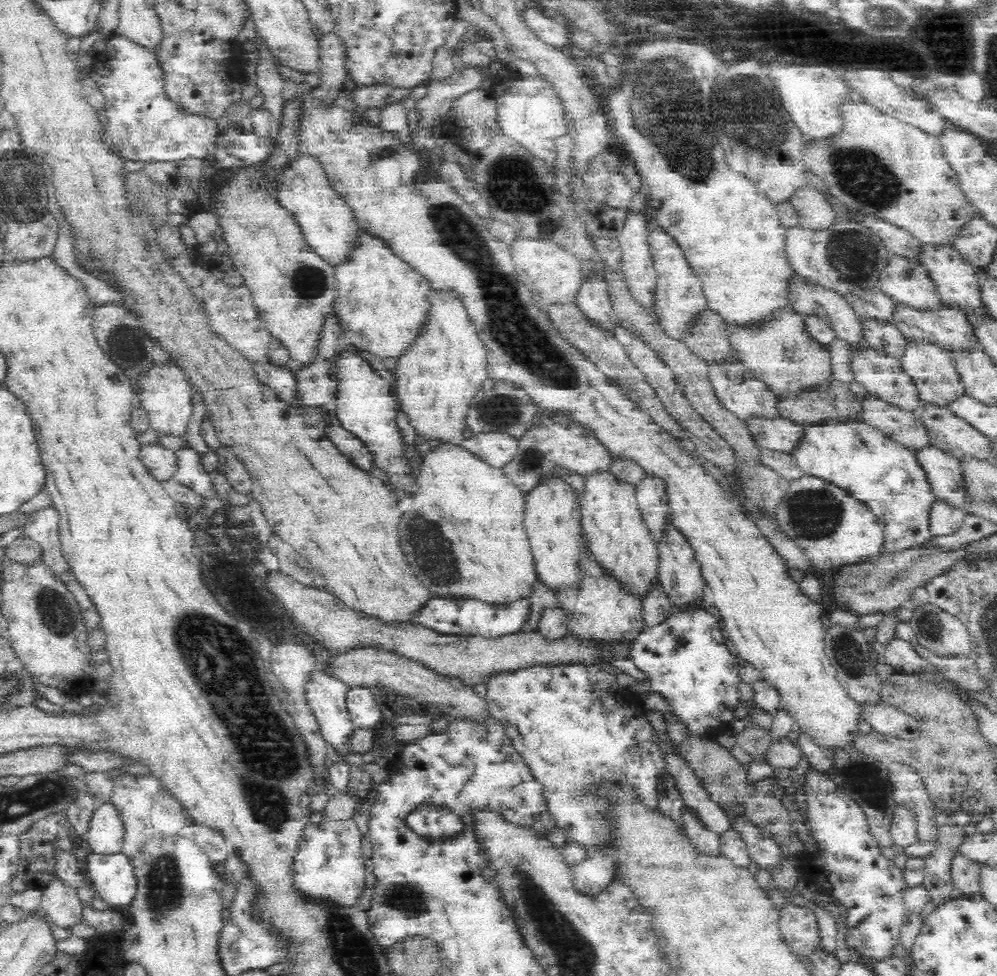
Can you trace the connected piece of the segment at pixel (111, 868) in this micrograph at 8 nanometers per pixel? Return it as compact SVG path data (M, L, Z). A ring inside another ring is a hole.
M121 851L110 855L90 853L86 861L86 876L96 897L125 910L134 901L138 887L131 859Z

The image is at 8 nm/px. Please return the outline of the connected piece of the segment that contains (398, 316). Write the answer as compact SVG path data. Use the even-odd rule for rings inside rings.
M359 227L345 257L333 267L336 298L333 315L351 347L384 358L400 358L412 344L429 309L429 282L382 240Z

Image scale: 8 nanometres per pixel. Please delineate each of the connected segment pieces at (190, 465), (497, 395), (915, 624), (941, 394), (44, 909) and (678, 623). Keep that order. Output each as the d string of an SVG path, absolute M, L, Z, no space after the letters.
M189 446L176 451L176 458L177 469L173 474L173 480L192 490L204 503L208 500L220 500L212 486L212 478L209 478L209 473L205 472L201 463L200 453Z
M487 379L471 400L466 414L466 428L473 433L504 432L518 439L534 426L534 414L538 409L523 389L506 381Z
M932 603L915 606L909 621L916 641L938 655L969 656L970 638L966 626L956 615Z
M907 339L899 362L902 371L912 379L921 402L948 407L952 401L964 396L964 385L956 373L950 351L923 340Z
M60 878L52 879L42 891L41 905L41 912L60 928L70 929L84 922L82 910L85 906L77 890L66 886Z
M696 610L696 612L680 612L672 613L661 624L652 627L645 627L643 631L636 636L632 648L630 648L629 658L634 662L635 666L646 674L647 681L650 682L650 690L659 693L664 699L668 701L670 710L674 713L674 716L686 726L687 733L689 735L703 735L706 730L710 728L718 728L723 724L728 724L735 719L735 710L740 704L738 683L742 682L740 675L738 674L739 658L737 654L732 652L726 647L726 634L723 631L723 622L719 617L708 613L703 610Z

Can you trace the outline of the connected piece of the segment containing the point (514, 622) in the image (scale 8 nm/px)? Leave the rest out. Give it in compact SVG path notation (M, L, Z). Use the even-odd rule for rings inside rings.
M433 596L420 610L418 623L438 634L458 636L499 637L523 631L530 618L530 597L520 597L505 603L488 603L474 598L442 598Z

